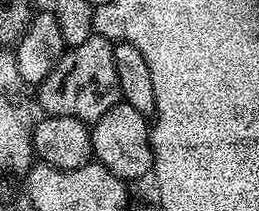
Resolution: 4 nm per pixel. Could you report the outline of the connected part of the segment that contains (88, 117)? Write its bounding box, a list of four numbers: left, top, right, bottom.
[34,35,121,123]

